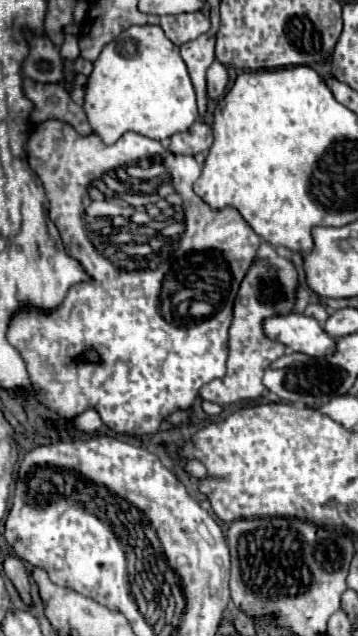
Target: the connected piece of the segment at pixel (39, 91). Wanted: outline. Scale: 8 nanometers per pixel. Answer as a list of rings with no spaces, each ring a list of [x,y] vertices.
[[[23,78],[23,90],[27,98],[35,104],[31,112],[31,120],[35,124],[47,120],[47,118],[57,118],[67,124],[71,124],[79,134],[91,134],[91,126],[87,122],[87,116],[83,108],[79,108],[63,84],[39,84],[33,82],[31,78]]]

